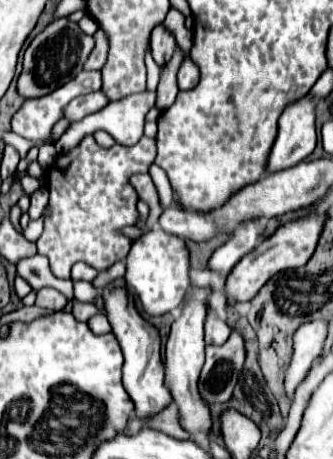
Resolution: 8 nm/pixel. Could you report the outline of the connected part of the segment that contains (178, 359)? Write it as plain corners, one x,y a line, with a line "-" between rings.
190,290
188,300
182,306
182,314
172,324
172,332
166,342
166,386
178,404
178,418
182,428
192,436
194,442
198,434
210,434
212,430
212,414
210,406
204,402
204,398
198,394
198,378
200,370
204,366
204,318
206,318
206,304
208,304
210,290

